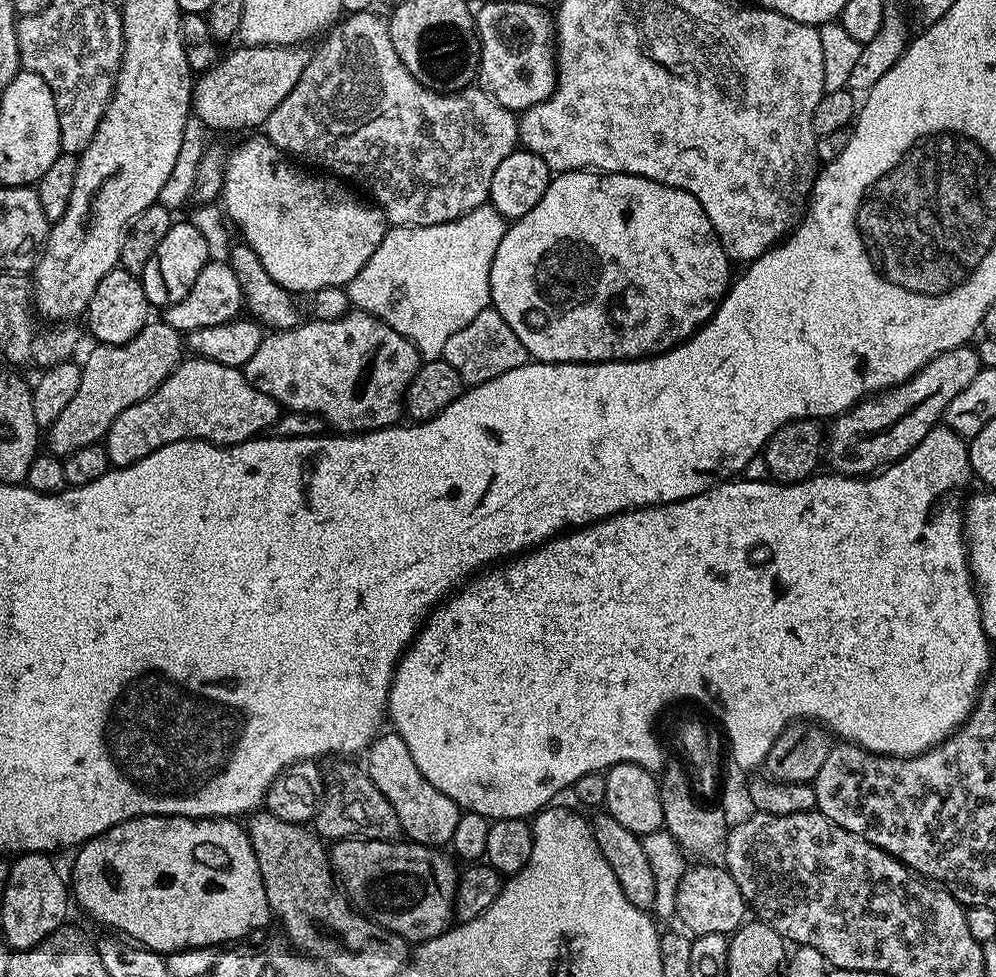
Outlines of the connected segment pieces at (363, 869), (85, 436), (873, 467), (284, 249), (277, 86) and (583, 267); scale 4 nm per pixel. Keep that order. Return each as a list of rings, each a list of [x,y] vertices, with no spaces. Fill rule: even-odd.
[[[338,840],[331,845],[330,863],[339,887],[342,889],[344,895],[348,897],[355,911],[367,916],[373,924],[378,924],[381,928],[385,928],[394,934],[398,934],[403,940],[409,942],[423,942],[430,938],[434,938],[440,932],[447,932],[454,920],[452,904],[456,901],[458,872],[457,869],[452,869],[451,862],[443,856],[444,854],[443,851],[435,848],[428,848],[424,844],[414,844],[411,842],[393,842],[390,840]]]
[[[163,322],[145,324],[143,330],[125,344],[97,343],[95,347],[96,349],[82,360],[82,386],[78,386],[78,394],[46,430],[46,448],[53,456],[63,458],[74,450],[82,450],[82,446],[101,443],[107,437],[114,418],[118,418],[122,410],[146,399],[186,356],[185,337],[178,330],[174,330],[174,326]]]
[[[975,347],[946,350],[926,362],[926,366],[922,366],[922,370],[918,370],[906,382],[887,388],[885,392],[877,392],[835,417],[831,421],[832,429],[826,432],[826,460],[828,456],[832,463],[831,471],[842,476],[865,477],[910,454],[910,450],[914,450],[914,446],[918,446],[918,442],[922,442],[926,434],[930,434],[930,430],[941,423],[947,404],[974,381],[980,370],[980,359]]]
[[[263,135],[256,136],[227,153],[222,207],[227,219],[235,225],[238,232],[240,227],[240,232],[244,235],[241,236],[243,243],[258,254],[267,274],[270,274],[278,286],[284,287],[291,294],[311,294],[326,286],[343,288],[352,281],[354,274],[362,270],[362,266],[366,266],[366,262],[370,262],[370,254],[378,250],[390,227],[388,218],[379,206],[369,202],[345,181],[329,178],[327,175],[311,176],[303,170],[308,171],[279,152]]]
[[[291,44],[239,47],[229,56],[221,55],[209,72],[199,73],[192,90],[192,112],[212,132],[236,132],[239,128],[267,125],[274,106],[298,86],[298,78],[302,78],[302,70],[306,70],[312,57],[307,47]]]
[[[591,170],[561,172],[549,179],[546,194],[538,198],[538,206],[534,206],[534,210],[530,210],[520,220],[511,221],[505,227],[504,237],[502,242],[498,242],[498,250],[490,266],[491,307],[495,308],[498,314],[502,314],[502,318],[506,318],[506,326],[510,326],[514,334],[518,334],[518,342],[526,346],[529,357],[536,362],[605,364],[608,360],[656,358],[661,352],[669,352],[675,344],[687,340],[714,315],[720,299],[730,287],[730,276],[724,273],[728,267],[729,258],[710,226],[710,218],[706,218],[706,210],[702,210],[702,206],[698,206],[698,198],[686,194],[686,190],[678,190],[650,178],[621,172],[604,175]]]

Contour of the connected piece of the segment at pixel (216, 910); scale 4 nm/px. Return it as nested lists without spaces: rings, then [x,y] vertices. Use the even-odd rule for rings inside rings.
[[[135,816],[95,836],[75,853],[72,880],[70,876],[71,895],[86,915],[108,927],[105,929],[115,930],[152,952],[183,953],[191,948],[243,941],[240,939],[255,928],[267,926],[270,909],[248,833],[236,824],[239,823],[232,818],[192,820],[189,816]]]

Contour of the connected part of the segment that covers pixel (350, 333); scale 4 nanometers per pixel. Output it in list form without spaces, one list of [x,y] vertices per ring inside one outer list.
[[[349,310],[334,322],[309,319],[309,324],[300,322],[294,328],[272,330],[254,350],[254,358],[242,369],[244,376],[262,394],[270,394],[285,409],[294,412],[309,412],[321,416],[329,429],[340,434],[373,432],[390,428],[402,416],[404,392],[410,386],[414,374],[422,363],[420,351],[398,330],[386,326],[378,318],[359,310]]]

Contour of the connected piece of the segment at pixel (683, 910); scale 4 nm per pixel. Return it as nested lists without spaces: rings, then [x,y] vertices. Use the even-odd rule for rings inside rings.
[[[711,862],[694,866],[692,864],[678,884],[675,919],[680,919],[685,924],[683,927],[696,936],[702,934],[728,936],[745,923],[744,912],[746,913],[746,905],[742,890],[738,890],[738,882],[730,878],[725,867],[714,865]]]

